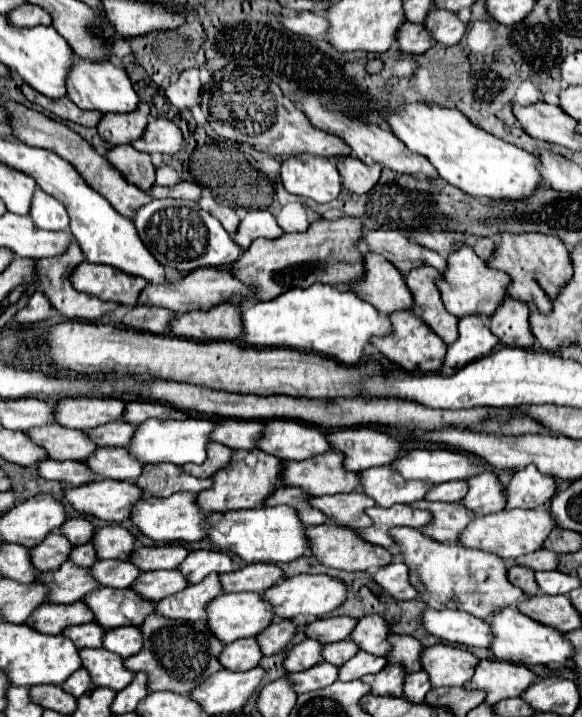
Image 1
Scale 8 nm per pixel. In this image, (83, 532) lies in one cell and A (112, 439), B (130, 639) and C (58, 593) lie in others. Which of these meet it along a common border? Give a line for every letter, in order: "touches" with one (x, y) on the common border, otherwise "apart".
A: apart
B: apart
C: apart

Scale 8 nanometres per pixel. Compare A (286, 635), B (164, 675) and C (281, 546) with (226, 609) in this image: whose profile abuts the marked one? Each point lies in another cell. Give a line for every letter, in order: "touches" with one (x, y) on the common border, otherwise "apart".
A: touches (265, 628)
B: touches (213, 633)
C: apart

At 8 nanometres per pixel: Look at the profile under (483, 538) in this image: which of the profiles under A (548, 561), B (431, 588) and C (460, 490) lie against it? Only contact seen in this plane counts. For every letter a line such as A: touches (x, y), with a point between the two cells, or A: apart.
A: touches (525, 555)
B: touches (484, 550)
C: apart

